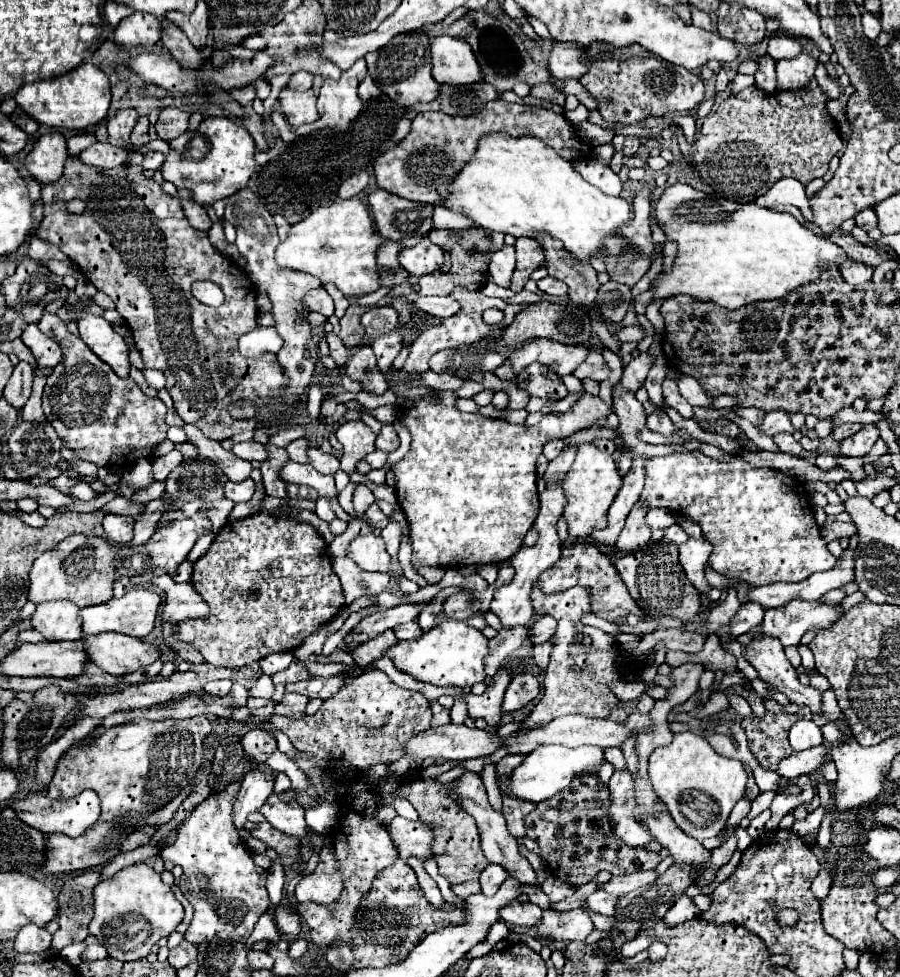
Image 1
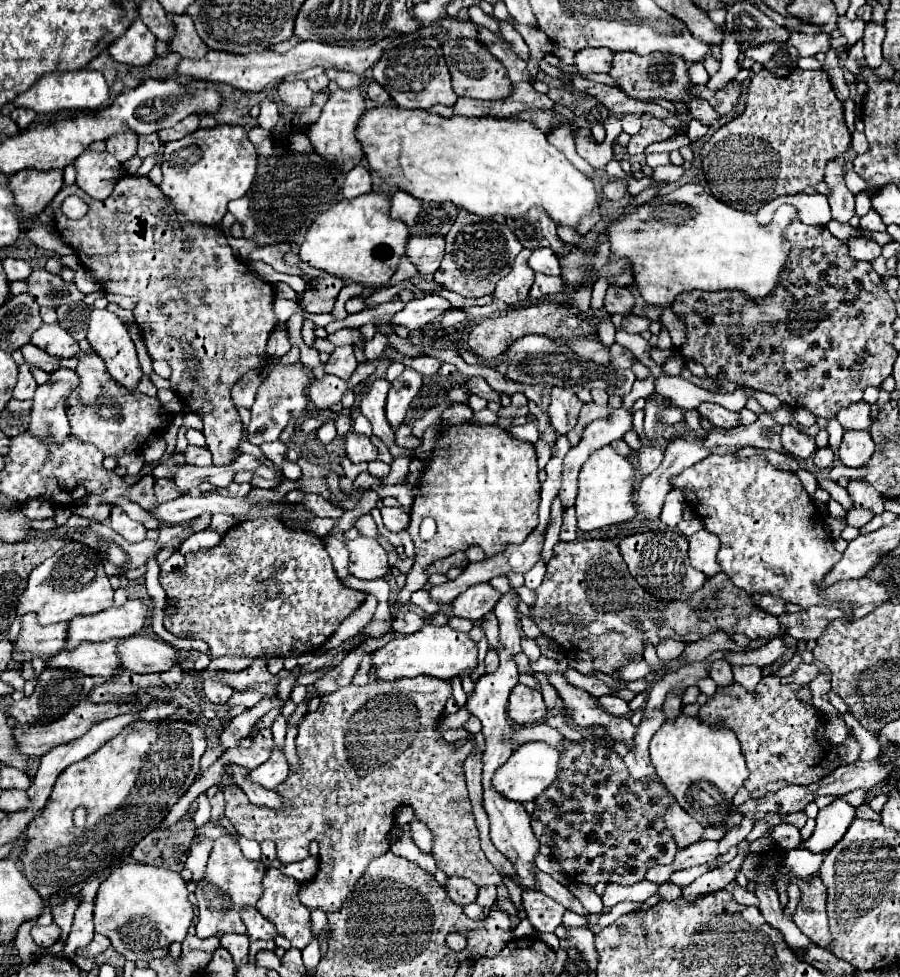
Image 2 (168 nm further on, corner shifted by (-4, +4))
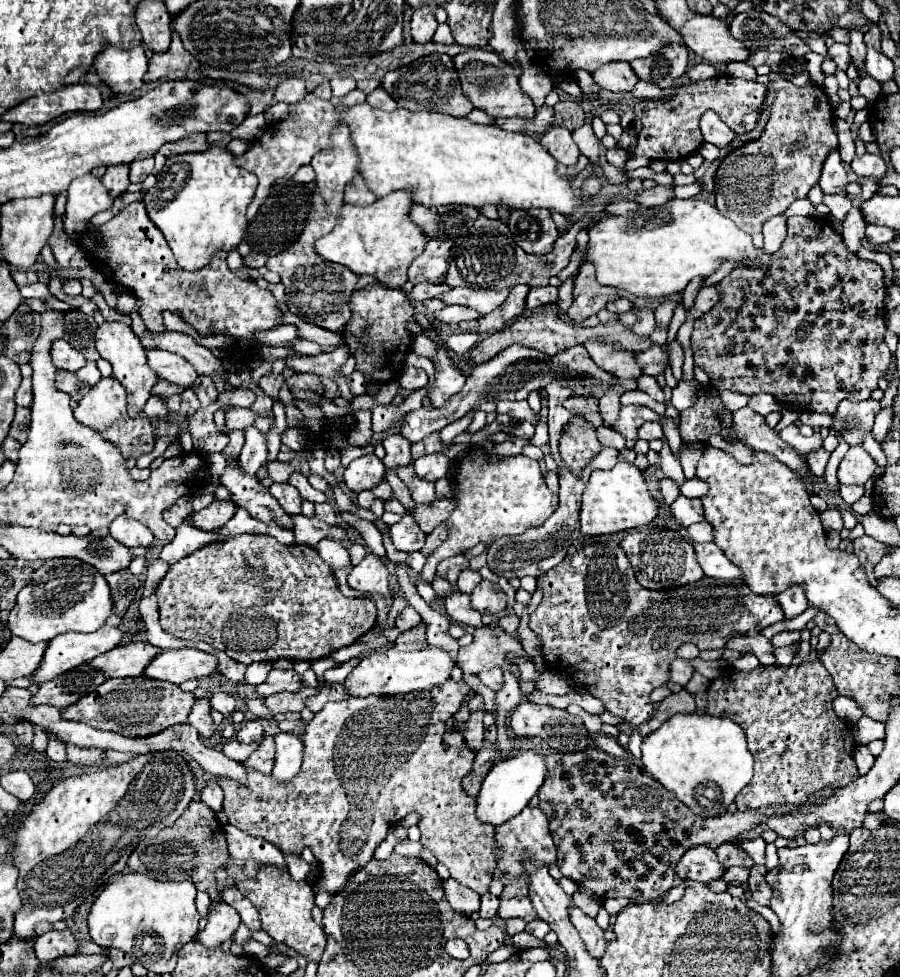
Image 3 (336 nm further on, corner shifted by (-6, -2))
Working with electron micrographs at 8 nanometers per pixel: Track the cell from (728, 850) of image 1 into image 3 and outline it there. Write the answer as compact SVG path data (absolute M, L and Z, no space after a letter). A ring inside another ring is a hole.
M729 867L729 869L725 869L725 873L723 873L723 881L725 883L733 883L733 881L739 881L739 883L745 883L747 881L747 877L749 877L750 869L747 867Z

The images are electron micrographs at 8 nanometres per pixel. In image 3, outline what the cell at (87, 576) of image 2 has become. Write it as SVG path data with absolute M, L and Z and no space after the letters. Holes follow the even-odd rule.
M49 559L37 569L29 585L17 595L17 605L9 613L9 629L27 641L51 641L65 631L91 633L99 629L113 613L111 589L105 577L93 565L81 559Z

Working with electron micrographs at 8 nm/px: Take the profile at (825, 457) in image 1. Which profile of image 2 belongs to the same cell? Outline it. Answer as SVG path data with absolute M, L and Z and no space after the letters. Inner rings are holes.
M823 447L823 449L817 449L817 453L815 453L815 457L813 457L813 463L819 467L819 469L823 469L823 467L831 467L831 463L833 463L833 451L829 449L829 447Z

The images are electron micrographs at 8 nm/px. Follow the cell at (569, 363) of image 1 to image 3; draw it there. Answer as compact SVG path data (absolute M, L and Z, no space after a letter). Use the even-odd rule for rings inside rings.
M599 339L595 341L587 341L585 349L589 353L589 357L605 371L617 375L619 379L631 379L631 377L639 377L641 369L639 365L635 365L633 353L631 351L621 351L621 349L613 349L613 345L607 345Z

